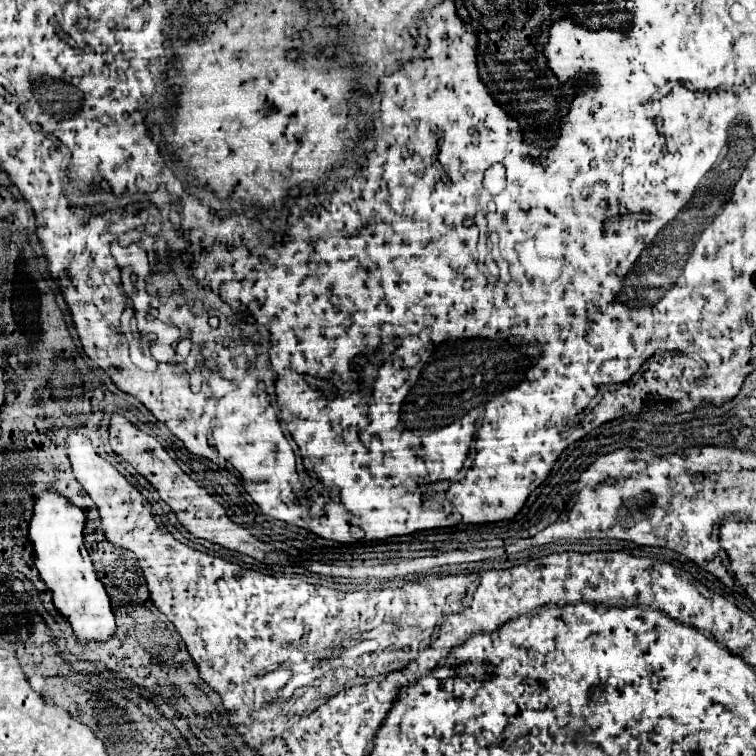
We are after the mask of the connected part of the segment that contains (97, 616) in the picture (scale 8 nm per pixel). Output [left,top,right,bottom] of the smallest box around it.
[28,488,116,642]

